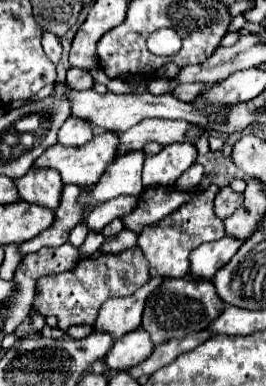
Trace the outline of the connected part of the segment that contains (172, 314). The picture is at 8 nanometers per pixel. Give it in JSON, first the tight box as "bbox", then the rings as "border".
{"bbox":[142,275,224,345],"border":[[[186,275],[180,279],[164,279],[164,283],[154,291],[144,309],[142,329],[146,329],[154,341],[160,345],[162,341],[170,341],[174,337],[186,337],[188,333],[196,333],[208,329],[210,321],[214,321],[224,309],[224,301],[218,297],[214,283],[208,279],[200,279],[194,275]]]}

